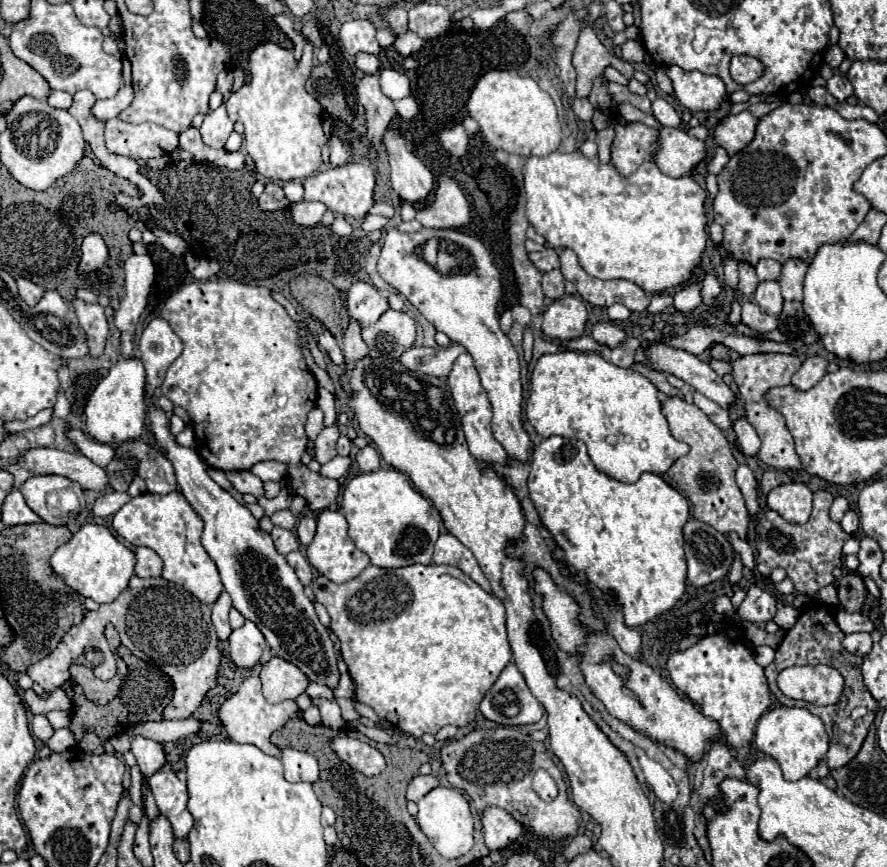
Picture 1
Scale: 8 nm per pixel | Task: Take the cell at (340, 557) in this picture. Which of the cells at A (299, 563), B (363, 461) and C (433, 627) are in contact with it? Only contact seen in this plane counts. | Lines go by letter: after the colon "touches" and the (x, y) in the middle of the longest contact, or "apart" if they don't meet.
A: touches (308, 560)
B: apart
C: touches (346, 580)

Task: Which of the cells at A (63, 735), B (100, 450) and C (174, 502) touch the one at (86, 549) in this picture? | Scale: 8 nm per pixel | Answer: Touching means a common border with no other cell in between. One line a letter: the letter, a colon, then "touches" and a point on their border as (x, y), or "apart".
A: apart
B: apart
C: touches (125, 542)

